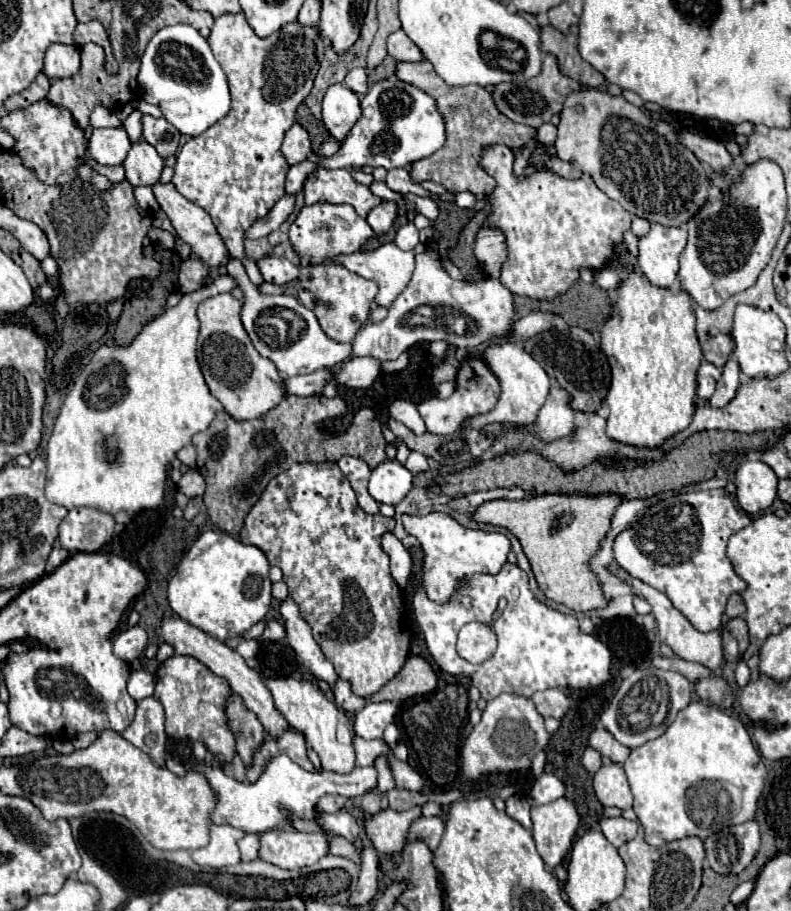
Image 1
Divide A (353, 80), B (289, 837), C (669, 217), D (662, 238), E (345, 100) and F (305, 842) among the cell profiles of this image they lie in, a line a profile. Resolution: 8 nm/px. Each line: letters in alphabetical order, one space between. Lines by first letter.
A
B F
C
D
E

